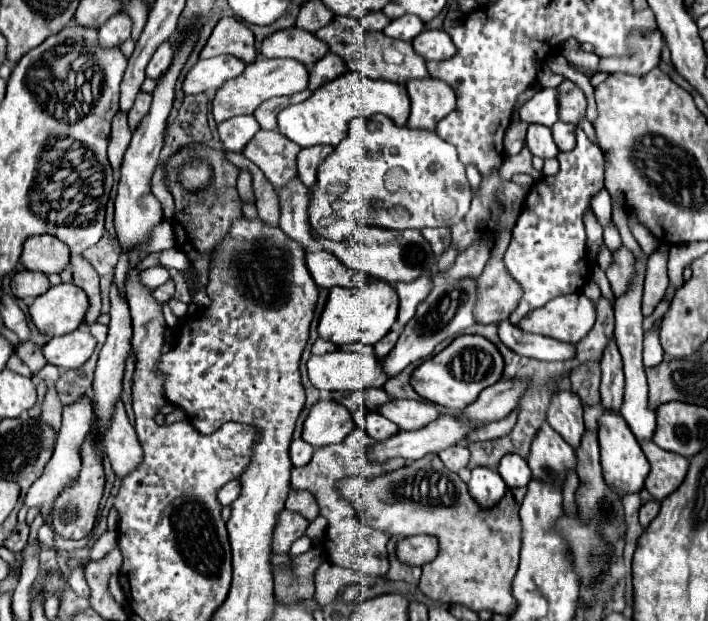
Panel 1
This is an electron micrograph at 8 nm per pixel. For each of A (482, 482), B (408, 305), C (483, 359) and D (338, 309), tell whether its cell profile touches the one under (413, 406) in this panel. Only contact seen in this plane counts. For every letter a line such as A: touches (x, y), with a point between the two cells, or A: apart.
A: apart
B: apart
C: touches (432, 402)
D: apart

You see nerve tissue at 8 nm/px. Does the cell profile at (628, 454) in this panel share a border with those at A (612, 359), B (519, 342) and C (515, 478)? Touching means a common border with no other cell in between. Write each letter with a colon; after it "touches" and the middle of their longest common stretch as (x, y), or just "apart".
A: touches (611, 410)
B: apart
C: apart

